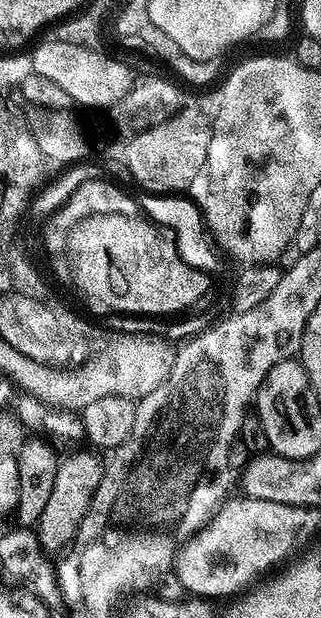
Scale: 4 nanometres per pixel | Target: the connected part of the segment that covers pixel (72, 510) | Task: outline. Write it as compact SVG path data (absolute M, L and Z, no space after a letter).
M92 450L89 451L77 451L57 464L51 495L47 497L47 505L43 505L41 517L35 524L37 542L44 550L46 547L49 551L57 551L60 547L69 547L74 542L74 535L88 511L93 494L97 491L103 470L103 459L92 455L97 454Z

